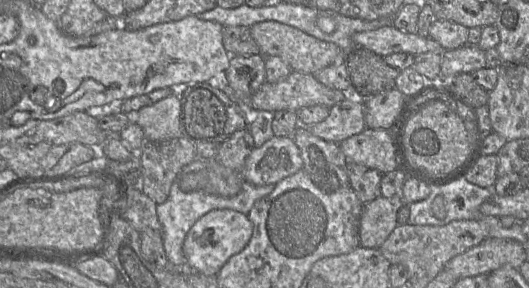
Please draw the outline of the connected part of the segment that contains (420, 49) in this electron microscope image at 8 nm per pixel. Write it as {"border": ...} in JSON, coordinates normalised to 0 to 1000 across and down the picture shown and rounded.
{"border":[[[743,87],[675,111],[665,125],[665,142],[671,163],[698,170],[724,198],[743,184],[771,184],[786,194],[807,181],[837,184],[841,177],[813,128],[762,115]]]}

